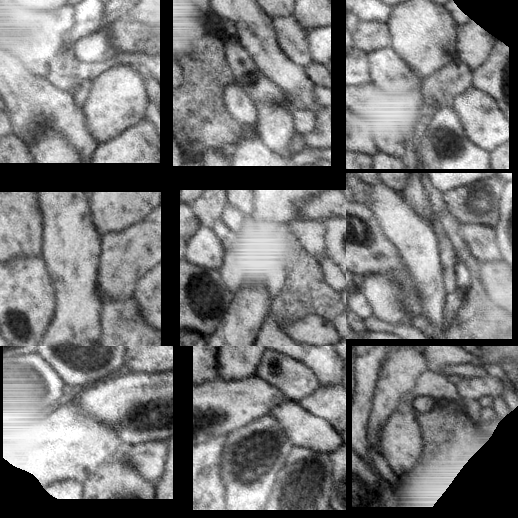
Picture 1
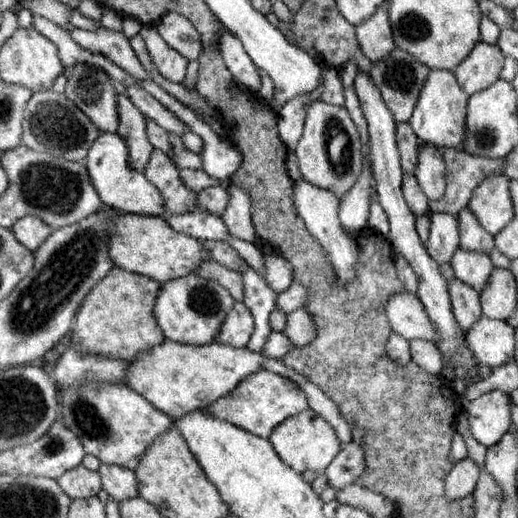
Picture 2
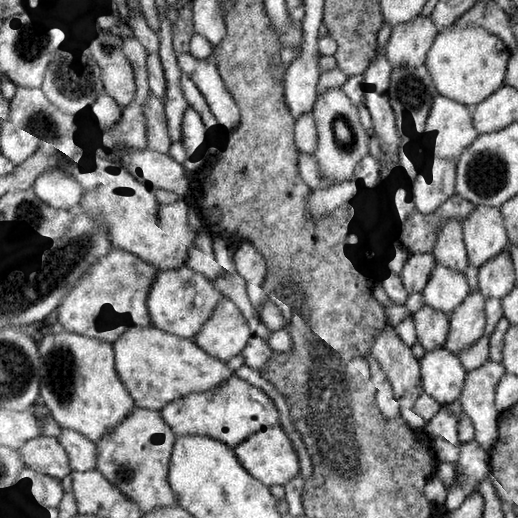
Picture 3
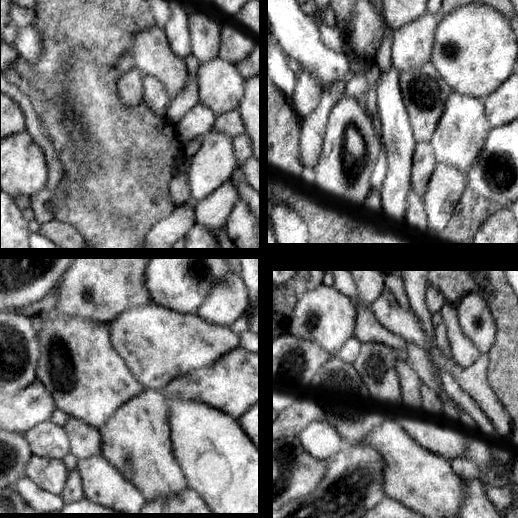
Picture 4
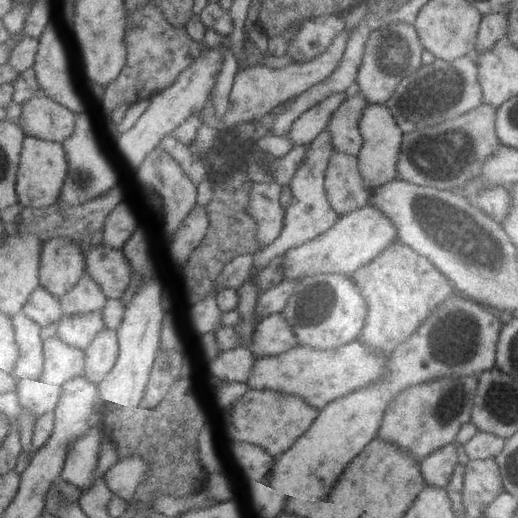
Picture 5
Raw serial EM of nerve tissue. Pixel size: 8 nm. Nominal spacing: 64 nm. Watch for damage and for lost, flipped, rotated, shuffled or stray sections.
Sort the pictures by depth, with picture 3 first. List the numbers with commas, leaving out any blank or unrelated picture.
3, 4, 2, 5, 1

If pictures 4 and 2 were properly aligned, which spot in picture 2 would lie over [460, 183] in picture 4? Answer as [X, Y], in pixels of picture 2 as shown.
[445, 151]

